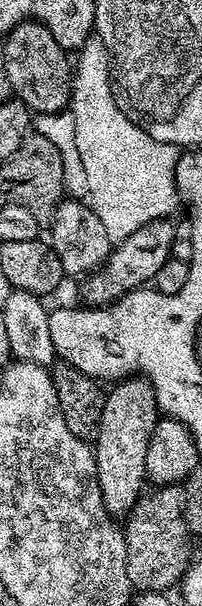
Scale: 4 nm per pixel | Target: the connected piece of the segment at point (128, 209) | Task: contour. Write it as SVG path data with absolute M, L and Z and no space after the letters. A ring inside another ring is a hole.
M97 34L91 35L77 56L72 68L74 89L70 91L68 105L68 110L76 118L76 148L80 150L84 170L88 173L88 203L93 208L96 218L100 218L104 230L108 230L111 241L117 242L128 238L145 224L151 224L153 220L167 219L171 215L169 212L174 207L179 207L176 166L180 148L177 144L158 142L123 112L110 79L110 51Z

